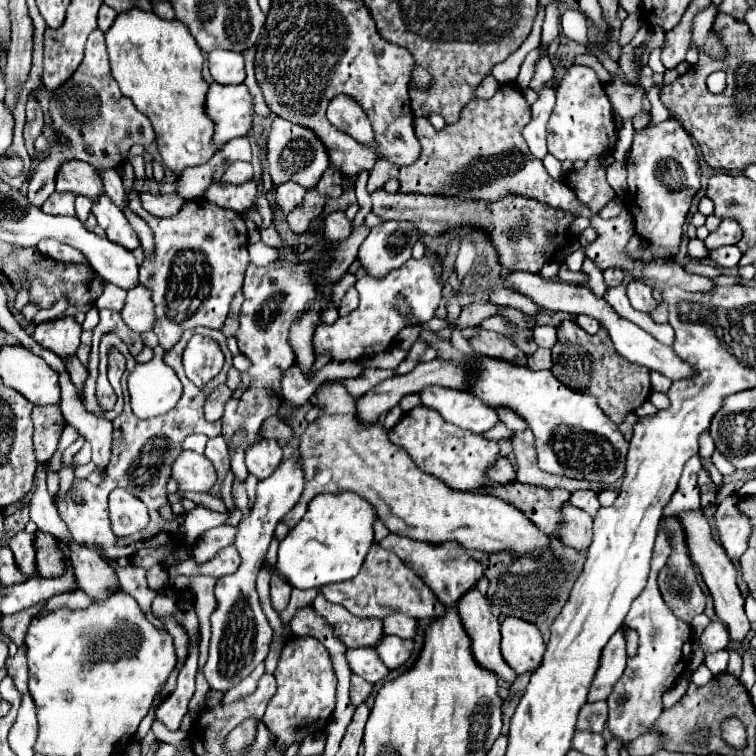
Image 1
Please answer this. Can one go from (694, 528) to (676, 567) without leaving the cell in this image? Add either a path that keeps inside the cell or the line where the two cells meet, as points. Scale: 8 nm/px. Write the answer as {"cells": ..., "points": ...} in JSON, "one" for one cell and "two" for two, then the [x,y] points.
{"cells":"two","points":[[676,516],[677,521],[679,521],[681,527],[683,527],[687,549],[692,564],[694,565],[694,568],[696,568],[697,571]]}

